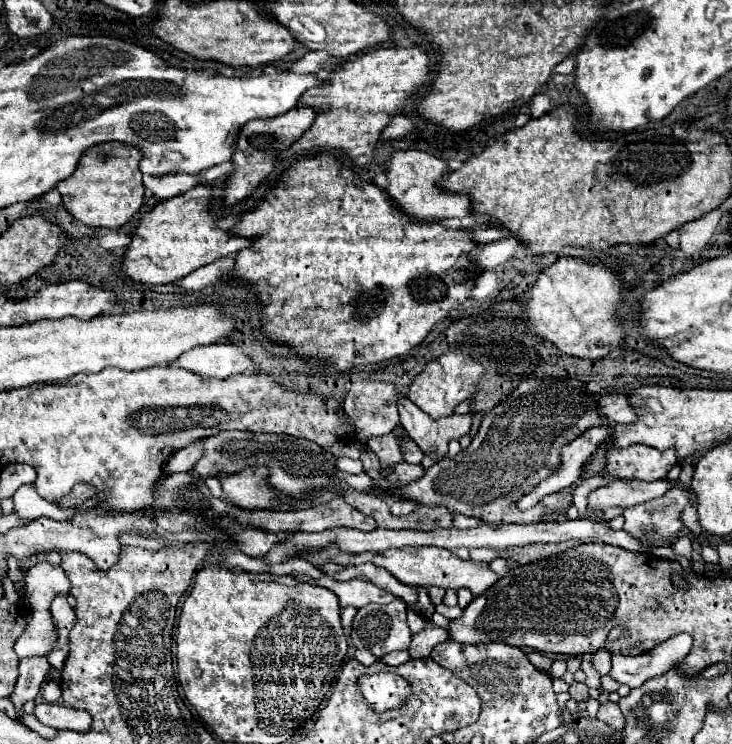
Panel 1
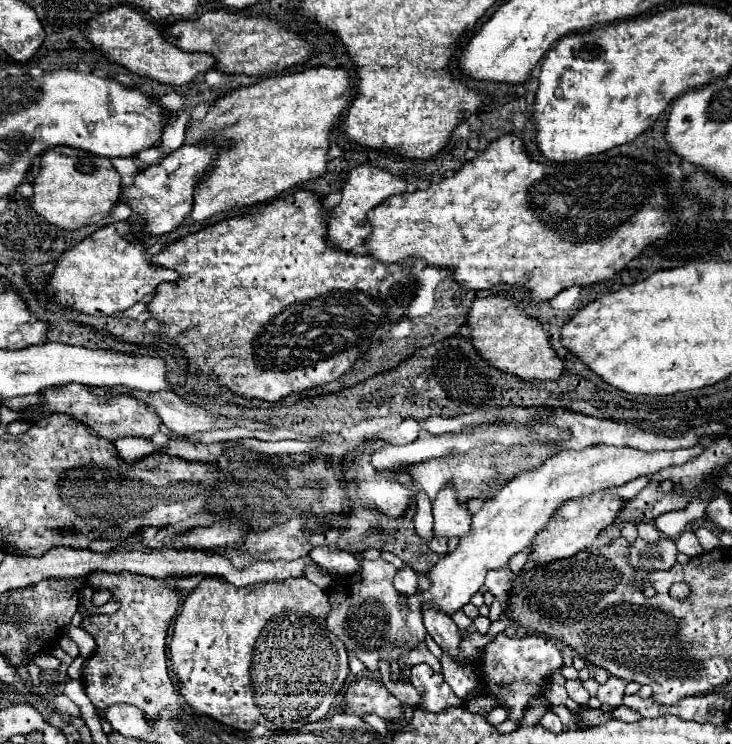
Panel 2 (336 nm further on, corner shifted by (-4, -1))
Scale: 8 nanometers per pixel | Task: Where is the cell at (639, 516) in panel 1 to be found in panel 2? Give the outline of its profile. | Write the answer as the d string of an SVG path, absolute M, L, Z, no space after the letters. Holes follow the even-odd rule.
M639 522L637 530L639 530L639 538L643 538L645 542L659 542L661 538L661 532L655 528L653 522Z

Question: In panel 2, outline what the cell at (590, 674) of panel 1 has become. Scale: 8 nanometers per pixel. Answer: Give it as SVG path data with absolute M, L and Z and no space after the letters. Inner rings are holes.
M567 680L565 682L565 690L567 690L567 696L571 698L571 700L575 700L577 704L585 704L585 702L589 702L589 692L583 688L583 684L581 684L581 680Z

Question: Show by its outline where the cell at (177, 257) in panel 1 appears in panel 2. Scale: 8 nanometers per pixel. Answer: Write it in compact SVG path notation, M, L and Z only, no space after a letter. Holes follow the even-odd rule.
M115 222L99 228L73 248L65 250L47 278L47 296L55 298L63 308L71 308L75 312L89 316L115 316L153 294L157 284L175 282L179 276L173 270L151 266L145 246L125 238L129 230L127 222Z

